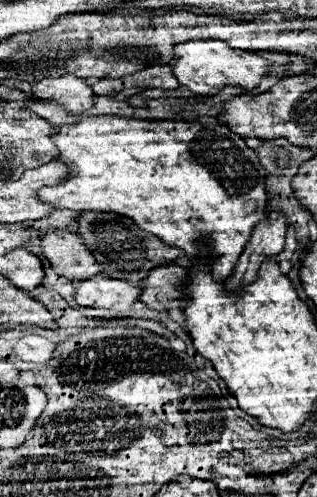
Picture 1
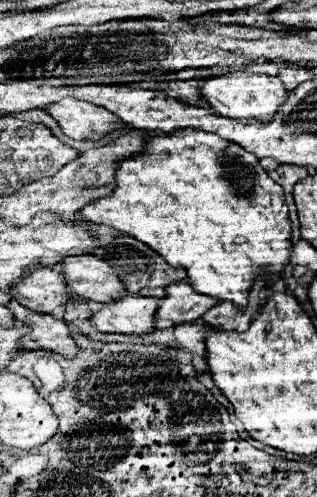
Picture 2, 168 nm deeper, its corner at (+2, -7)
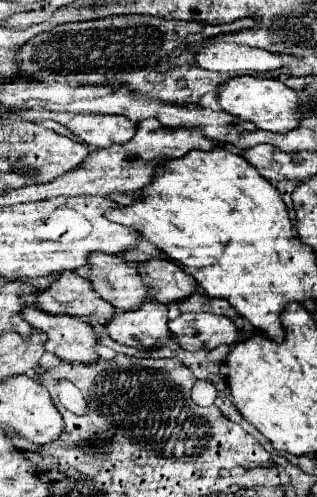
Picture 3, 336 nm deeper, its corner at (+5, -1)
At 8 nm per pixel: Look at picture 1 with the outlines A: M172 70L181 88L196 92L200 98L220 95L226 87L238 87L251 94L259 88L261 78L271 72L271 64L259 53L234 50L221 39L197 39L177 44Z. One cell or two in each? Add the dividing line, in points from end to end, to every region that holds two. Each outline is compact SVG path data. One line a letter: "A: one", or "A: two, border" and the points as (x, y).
A: one

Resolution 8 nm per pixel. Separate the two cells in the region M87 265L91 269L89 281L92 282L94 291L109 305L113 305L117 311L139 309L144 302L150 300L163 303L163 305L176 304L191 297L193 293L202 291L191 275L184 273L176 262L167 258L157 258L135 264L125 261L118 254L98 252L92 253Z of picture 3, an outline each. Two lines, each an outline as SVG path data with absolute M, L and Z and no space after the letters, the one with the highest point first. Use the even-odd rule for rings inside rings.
M98 252L92 253L87 265L91 269L89 281L94 291L117 311L139 309L151 300L137 264L125 261L118 254Z
M167 258L140 262L137 267L151 300L163 305L176 304L202 291L191 275L184 273L176 262Z

